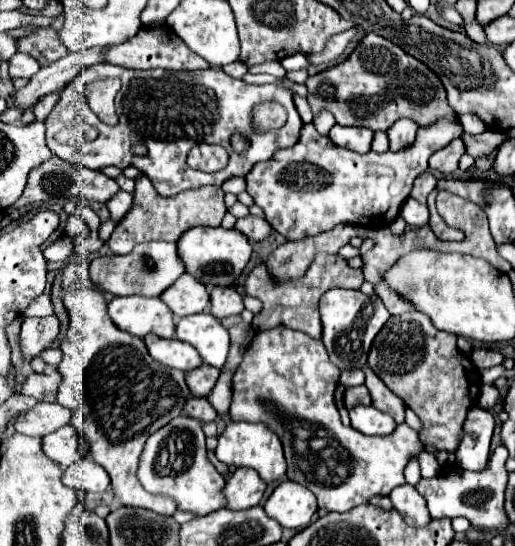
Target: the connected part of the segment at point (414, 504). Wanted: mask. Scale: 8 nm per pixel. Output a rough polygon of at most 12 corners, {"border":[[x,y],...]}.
{"border":[[400,485],[390,493],[406,523],[430,521],[426,501],[416,487]]}

